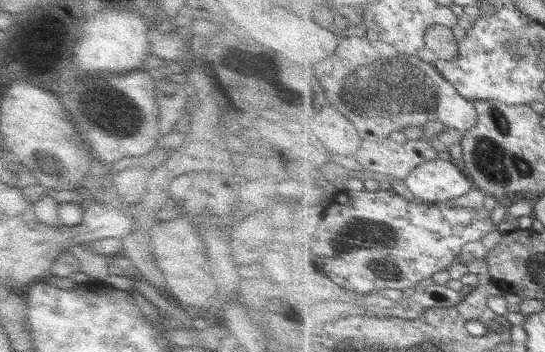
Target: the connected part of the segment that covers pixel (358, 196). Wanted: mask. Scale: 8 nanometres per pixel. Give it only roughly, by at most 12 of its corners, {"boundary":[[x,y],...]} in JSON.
{"boundary":[[341,190],[313,245],[366,297],[428,284],[497,228],[485,206]]}

